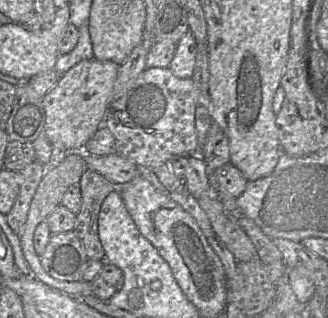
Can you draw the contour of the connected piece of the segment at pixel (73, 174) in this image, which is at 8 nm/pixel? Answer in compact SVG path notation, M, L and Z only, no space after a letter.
M68 152L65 159L55 168L47 169L42 180L39 183L39 186L35 192L35 195L32 199L30 210L28 213L28 218L25 224L24 232L21 238L21 246L23 249L24 257L29 264L31 270L35 273L35 277L37 280L42 283L48 285L51 288L60 290L66 294L75 296L75 297L83 297L93 295L93 291L91 288L91 282L84 281L61 281L50 276L42 267L41 258L36 253L34 248L34 232L37 226L46 221L48 216L59 206L61 205L62 198L66 192L66 190L74 185L78 184L81 180L81 177L85 170L87 169L85 155L82 152Z

